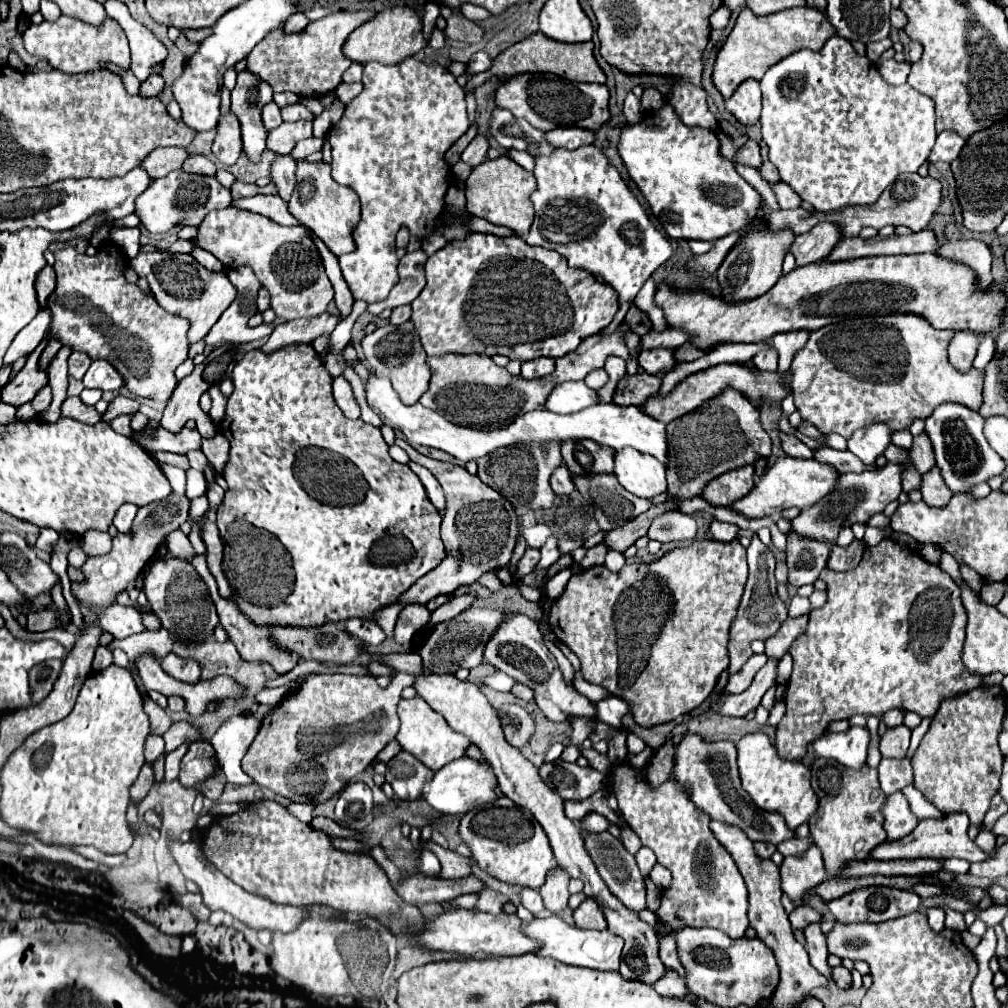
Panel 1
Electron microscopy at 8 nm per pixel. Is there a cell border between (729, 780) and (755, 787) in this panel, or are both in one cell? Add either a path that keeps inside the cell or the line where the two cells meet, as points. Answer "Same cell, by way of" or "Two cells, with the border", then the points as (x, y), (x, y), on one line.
Two cells, with the border (736, 743), (738, 771), (744, 791), (751, 797), (754, 806), (762, 808), (765, 812), (778, 812), (780, 815), (783, 815), (787, 828), (794, 831)

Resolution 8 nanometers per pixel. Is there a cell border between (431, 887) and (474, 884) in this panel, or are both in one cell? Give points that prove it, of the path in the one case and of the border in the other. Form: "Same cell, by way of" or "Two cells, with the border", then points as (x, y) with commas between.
Same cell, by way of (452, 883)

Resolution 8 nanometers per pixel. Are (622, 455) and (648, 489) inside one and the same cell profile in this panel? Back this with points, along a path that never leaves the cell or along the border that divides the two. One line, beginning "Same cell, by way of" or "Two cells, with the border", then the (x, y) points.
Same cell, by way of (638, 472)

